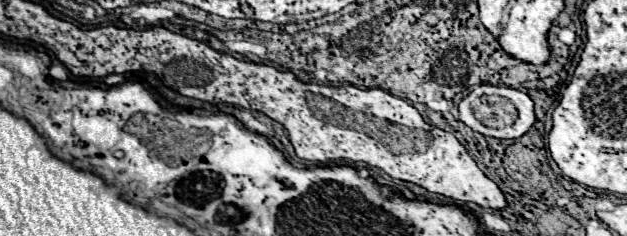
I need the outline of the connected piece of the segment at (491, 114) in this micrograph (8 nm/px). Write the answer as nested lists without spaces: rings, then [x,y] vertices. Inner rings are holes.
[[[479,84],[459,102],[459,120],[483,136],[493,136],[493,138],[501,138],[501,140],[519,138],[535,122],[533,100],[527,96],[527,92],[515,90],[511,86]]]

